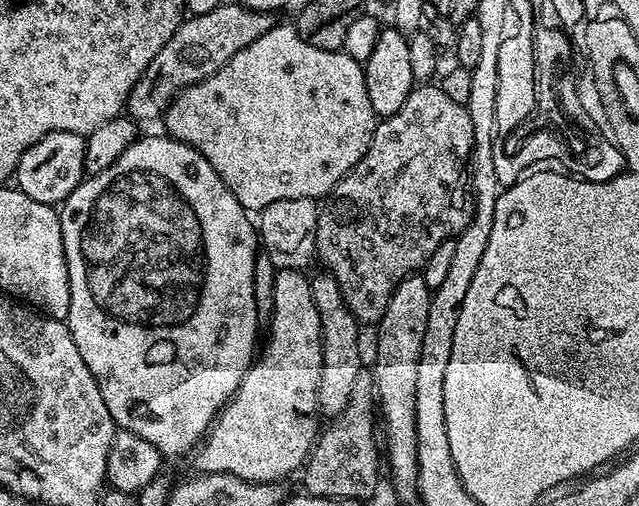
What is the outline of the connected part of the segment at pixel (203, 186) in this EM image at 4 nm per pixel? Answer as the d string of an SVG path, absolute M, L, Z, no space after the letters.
M167 133L159 134L148 135L145 139L144 136L137 138L136 142L130 145L130 149L126 149L126 153L122 153L122 157L118 157L118 161L114 161L114 165L110 165L102 173L85 177L74 189L74 193L70 193L70 197L64 200L58 214L60 228L62 229L62 241L64 242L64 256L68 262L68 280L70 281L70 313L66 322L70 333L74 337L74 345L78 345L78 353L82 353L82 361L86 361L86 369L90 369L94 381L98 381L102 401L106 401L106 409L110 409L110 417L116 422L117 428L142 437L142 441L150 441L150 445L154 445L154 449L158 449L161 456L168 457L168 455L184 455L188 450L189 454L203 440L204 436L208 434L208 428L216 422L217 415L224 410L224 406L228 404L228 400L238 389L238 385L242 385L242 377L246 377L246 373L254 362L254 356L258 351L258 339L256 343L258 320L256 306L254 305L254 261L258 254L258 231L253 220L252 223L248 220L251 219L249 212L244 210L244 206L238 201L238 197L234 197L234 193L230 193L230 189L224 184L222 177L218 177L214 165L210 165L210 161L206 161L206 157L202 157L202 153L198 153L198 149L173 139Z

